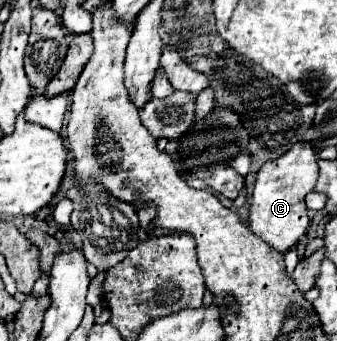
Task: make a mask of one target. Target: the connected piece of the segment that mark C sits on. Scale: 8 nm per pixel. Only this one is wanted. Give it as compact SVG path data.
M301 140L279 158L267 160L257 172L257 180L253 186L249 208L251 230L279 252L285 252L291 246L295 246L299 238L305 236L311 222L305 206L305 194L315 188L315 182L317 182L317 152L309 142Z

